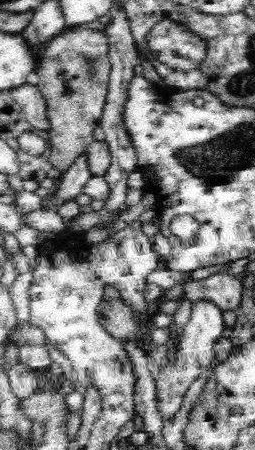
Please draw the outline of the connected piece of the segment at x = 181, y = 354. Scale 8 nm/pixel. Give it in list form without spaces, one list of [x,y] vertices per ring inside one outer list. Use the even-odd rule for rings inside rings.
[[[199,299],[192,302],[191,315],[184,327],[183,335],[178,339],[177,346],[168,354],[167,363],[161,367],[159,375],[154,378],[157,392],[157,409],[161,419],[167,421],[181,409],[183,399],[191,385],[205,369],[214,361],[214,345],[222,337],[226,329],[223,312],[211,301]]]

